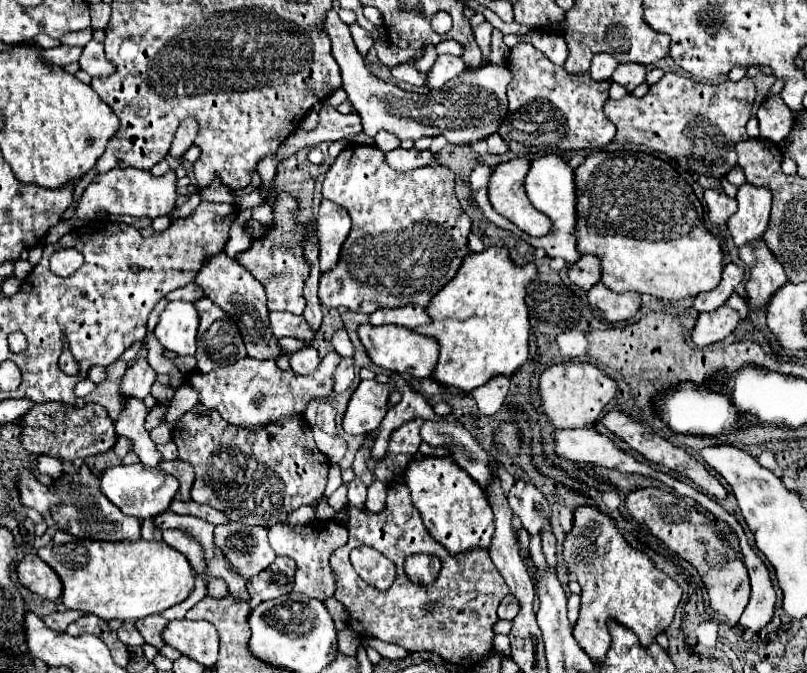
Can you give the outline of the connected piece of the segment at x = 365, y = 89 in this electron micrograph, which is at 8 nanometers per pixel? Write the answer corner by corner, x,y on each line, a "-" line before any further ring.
336,12
326,14
324,28
332,40
332,56
336,58
342,74
342,88
348,100
362,118
364,132
376,136
378,130
386,130
400,140
418,140
422,136
444,136
450,144
472,144
498,132
498,126
506,118
506,88
512,74
506,66
486,64
478,70
466,70
464,74
446,82
440,90
428,94
404,92
388,82
378,80
358,54
348,24
344,24

